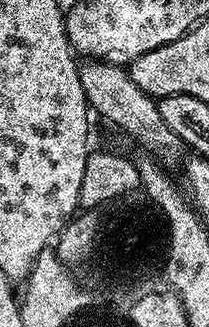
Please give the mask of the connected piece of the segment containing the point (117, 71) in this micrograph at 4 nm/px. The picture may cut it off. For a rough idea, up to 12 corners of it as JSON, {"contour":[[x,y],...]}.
{"contour":[[122,64],[79,65],[87,107],[168,165],[185,146]]}

